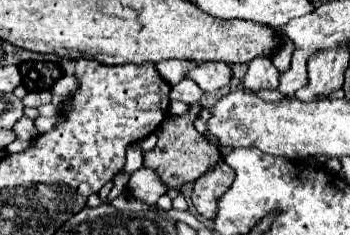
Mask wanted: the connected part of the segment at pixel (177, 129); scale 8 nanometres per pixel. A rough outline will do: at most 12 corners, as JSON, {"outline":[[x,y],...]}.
{"outline":[[201,104],[169,114],[143,166],[167,188],[213,170],[221,150],[193,126]]}

